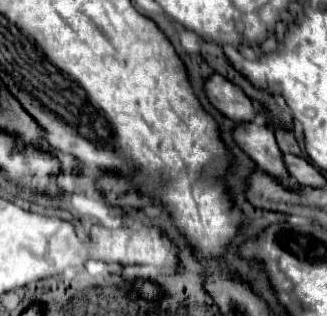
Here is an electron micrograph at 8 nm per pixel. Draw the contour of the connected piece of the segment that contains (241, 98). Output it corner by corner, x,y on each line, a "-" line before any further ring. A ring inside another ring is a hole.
213,74
205,84
207,96
211,104
221,110
225,116
229,116
235,122
253,122
257,116
257,110
253,106
253,100
245,96
245,92
223,78
221,74

